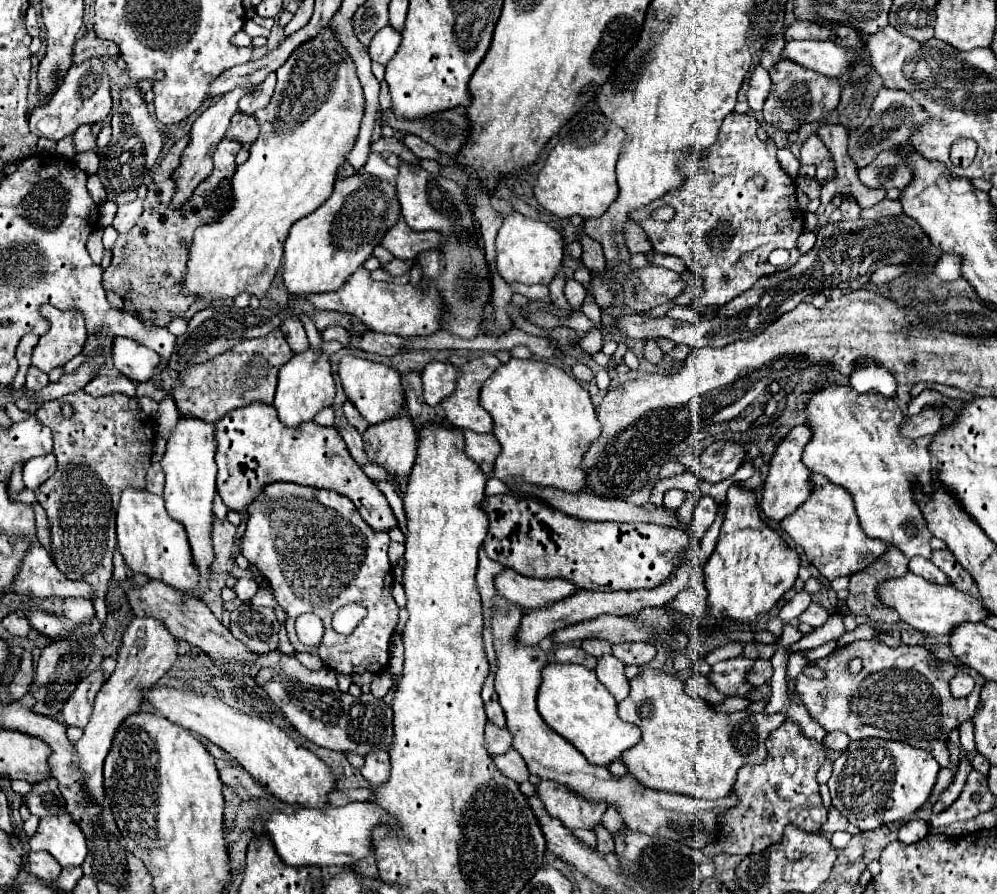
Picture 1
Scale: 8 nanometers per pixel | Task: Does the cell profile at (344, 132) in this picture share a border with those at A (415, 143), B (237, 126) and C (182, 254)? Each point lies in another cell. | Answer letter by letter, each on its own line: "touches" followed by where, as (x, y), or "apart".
A: apart
B: touches (259, 128)
C: touches (202, 226)

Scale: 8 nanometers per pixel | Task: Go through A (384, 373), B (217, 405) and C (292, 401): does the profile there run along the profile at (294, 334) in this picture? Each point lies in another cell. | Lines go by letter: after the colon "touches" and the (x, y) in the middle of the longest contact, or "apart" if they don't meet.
A: apart
B: touches (286, 340)
C: touches (301, 354)

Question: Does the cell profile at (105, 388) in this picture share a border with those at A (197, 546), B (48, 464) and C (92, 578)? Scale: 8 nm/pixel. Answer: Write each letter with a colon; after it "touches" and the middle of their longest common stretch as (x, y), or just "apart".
A: apart
B: apart
C: touches (108, 394)

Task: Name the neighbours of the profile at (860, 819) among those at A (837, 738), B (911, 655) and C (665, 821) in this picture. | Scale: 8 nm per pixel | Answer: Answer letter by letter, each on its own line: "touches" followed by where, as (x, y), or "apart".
A: touches (846, 747)
B: touches (902, 742)
C: apart

